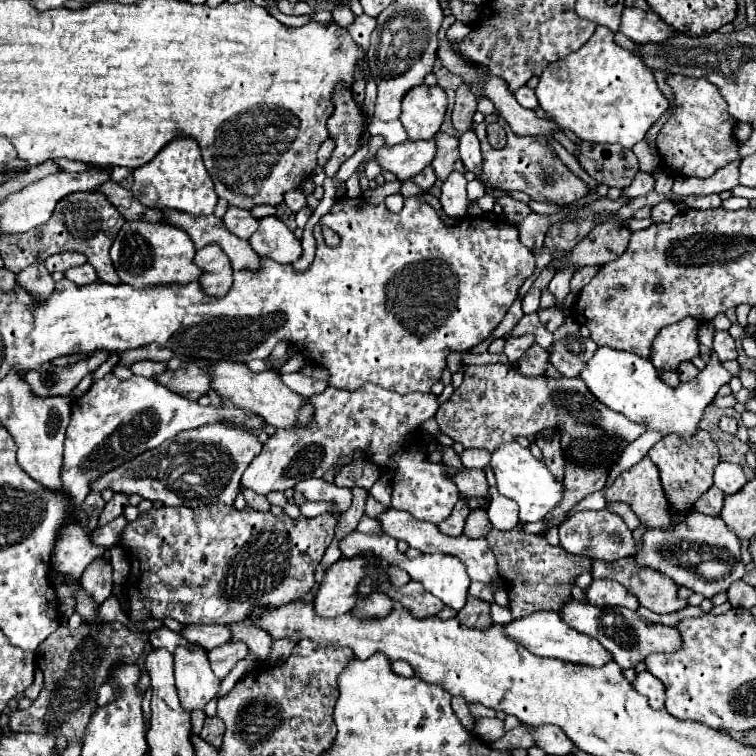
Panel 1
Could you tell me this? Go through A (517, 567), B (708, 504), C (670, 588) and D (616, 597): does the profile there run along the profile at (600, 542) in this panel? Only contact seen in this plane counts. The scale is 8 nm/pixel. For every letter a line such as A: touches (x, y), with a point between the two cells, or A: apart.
A: touches (574, 554)
B: apart
C: touches (613, 561)
D: apart

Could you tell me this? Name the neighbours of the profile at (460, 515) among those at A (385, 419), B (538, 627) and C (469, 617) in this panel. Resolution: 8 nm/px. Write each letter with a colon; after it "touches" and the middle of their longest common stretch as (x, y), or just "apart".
A: touches (450, 511)
B: apart
C: apart

